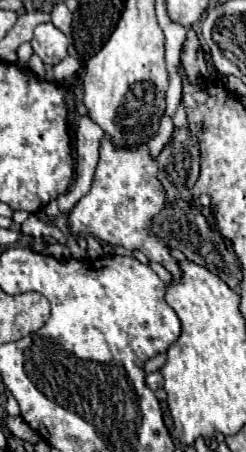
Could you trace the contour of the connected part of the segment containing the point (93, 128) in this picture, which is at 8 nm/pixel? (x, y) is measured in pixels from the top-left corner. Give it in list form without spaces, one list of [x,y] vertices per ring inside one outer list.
[[[88,115],[80,119],[76,129],[76,181],[70,187],[70,191],[66,191],[56,199],[58,209],[62,213],[68,213],[78,203],[78,199],[88,193],[98,163],[98,149],[102,135],[104,135],[102,127],[96,121],[92,121]]]

